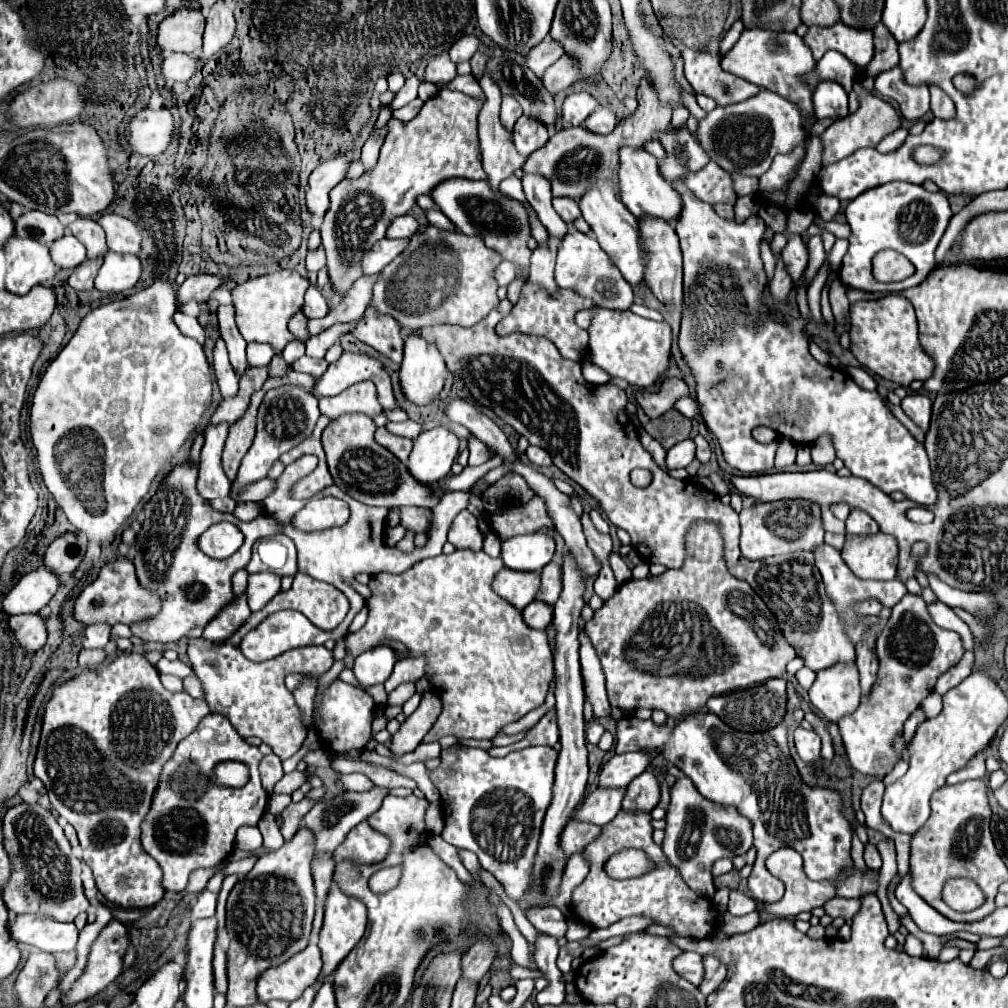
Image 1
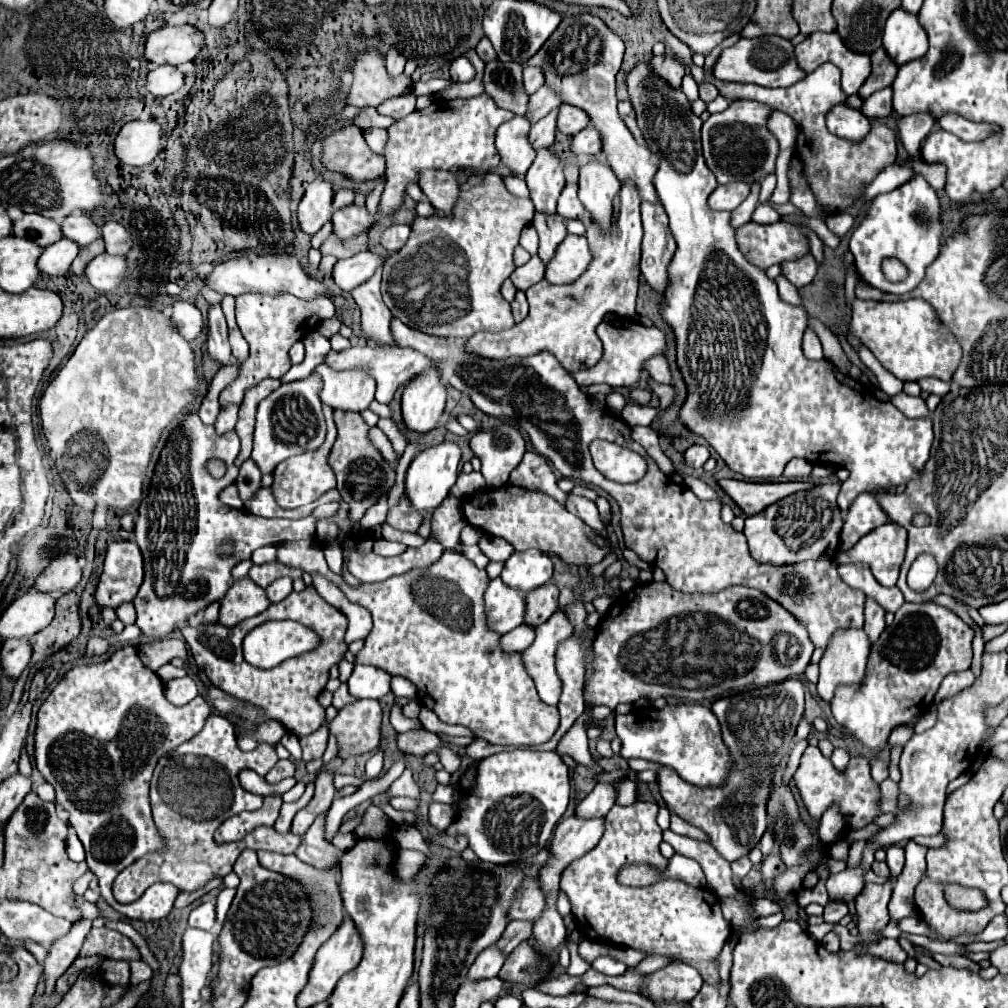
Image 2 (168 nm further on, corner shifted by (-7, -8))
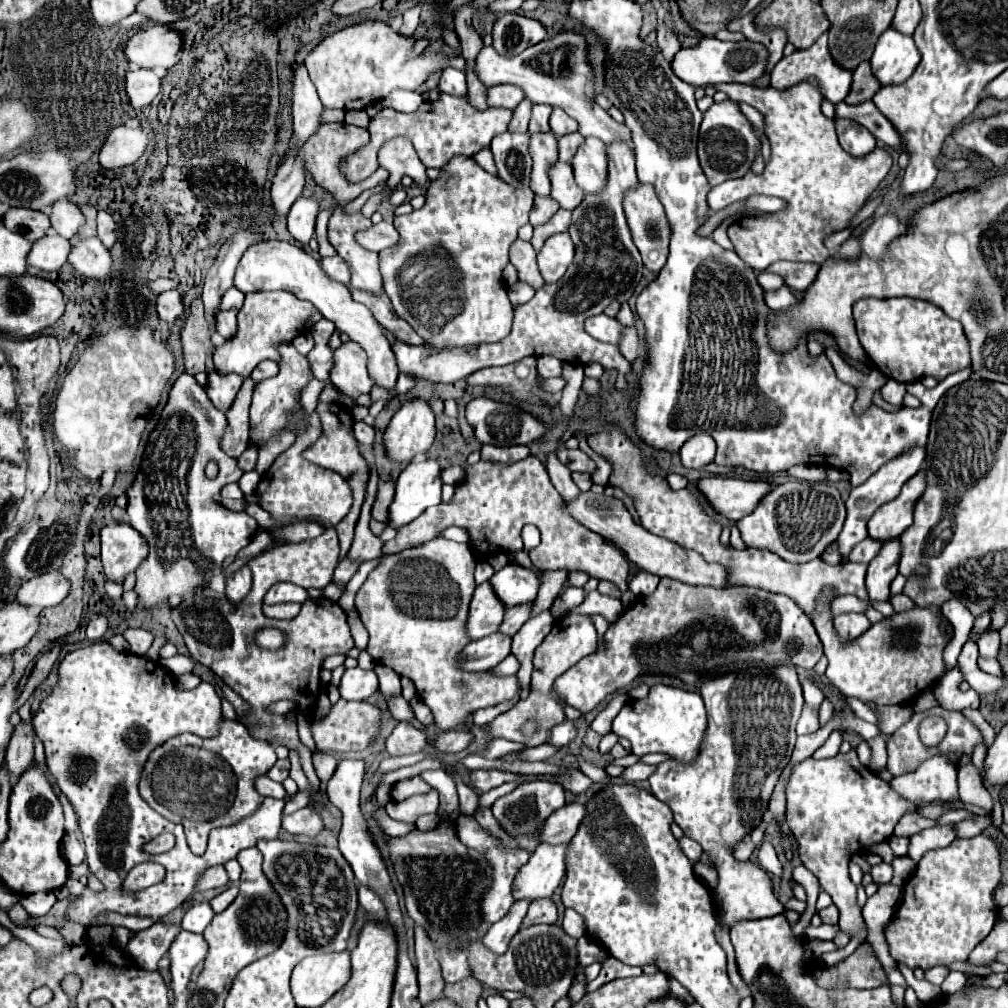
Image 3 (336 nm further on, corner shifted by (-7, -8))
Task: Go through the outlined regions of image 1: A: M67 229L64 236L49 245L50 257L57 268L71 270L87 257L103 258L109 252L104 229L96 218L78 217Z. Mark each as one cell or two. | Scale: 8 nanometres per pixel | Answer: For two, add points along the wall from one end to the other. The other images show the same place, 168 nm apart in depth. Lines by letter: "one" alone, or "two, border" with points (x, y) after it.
A: two, border (68, 229), (84, 246), (87, 256)

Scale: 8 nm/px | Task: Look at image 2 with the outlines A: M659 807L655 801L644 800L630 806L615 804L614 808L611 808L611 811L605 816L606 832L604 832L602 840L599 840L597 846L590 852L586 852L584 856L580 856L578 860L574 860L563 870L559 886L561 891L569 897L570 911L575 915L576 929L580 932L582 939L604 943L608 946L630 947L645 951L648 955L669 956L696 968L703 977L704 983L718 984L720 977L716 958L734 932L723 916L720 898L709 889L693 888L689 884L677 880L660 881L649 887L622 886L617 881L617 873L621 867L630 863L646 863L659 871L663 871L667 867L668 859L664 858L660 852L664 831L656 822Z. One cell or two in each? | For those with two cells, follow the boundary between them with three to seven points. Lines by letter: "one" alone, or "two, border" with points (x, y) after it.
A: one

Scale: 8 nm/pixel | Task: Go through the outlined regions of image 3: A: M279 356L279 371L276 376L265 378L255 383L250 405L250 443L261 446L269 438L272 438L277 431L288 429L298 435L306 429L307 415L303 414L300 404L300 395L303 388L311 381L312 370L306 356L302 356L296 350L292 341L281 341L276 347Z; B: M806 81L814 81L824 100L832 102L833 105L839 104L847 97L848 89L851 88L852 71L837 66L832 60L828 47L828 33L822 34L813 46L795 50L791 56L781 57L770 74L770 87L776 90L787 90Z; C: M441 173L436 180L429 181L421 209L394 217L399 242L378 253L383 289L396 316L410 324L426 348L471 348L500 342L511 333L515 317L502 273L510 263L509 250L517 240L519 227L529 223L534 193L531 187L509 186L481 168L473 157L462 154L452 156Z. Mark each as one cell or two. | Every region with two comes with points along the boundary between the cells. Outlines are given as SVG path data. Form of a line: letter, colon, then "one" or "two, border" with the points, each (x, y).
A: one
B: one
C: one

